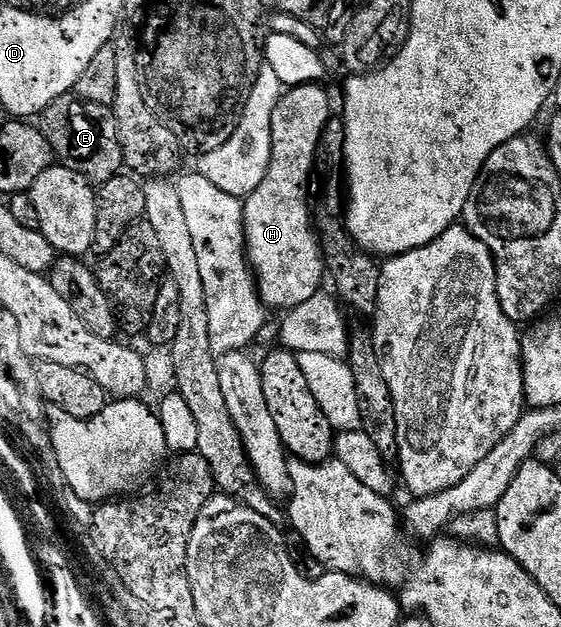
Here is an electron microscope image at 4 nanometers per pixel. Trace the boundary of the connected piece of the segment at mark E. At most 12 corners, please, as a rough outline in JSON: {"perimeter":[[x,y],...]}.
{"perimeter":[[68,94],[37,117],[56,161],[92,185],[124,171],[114,111]]}

